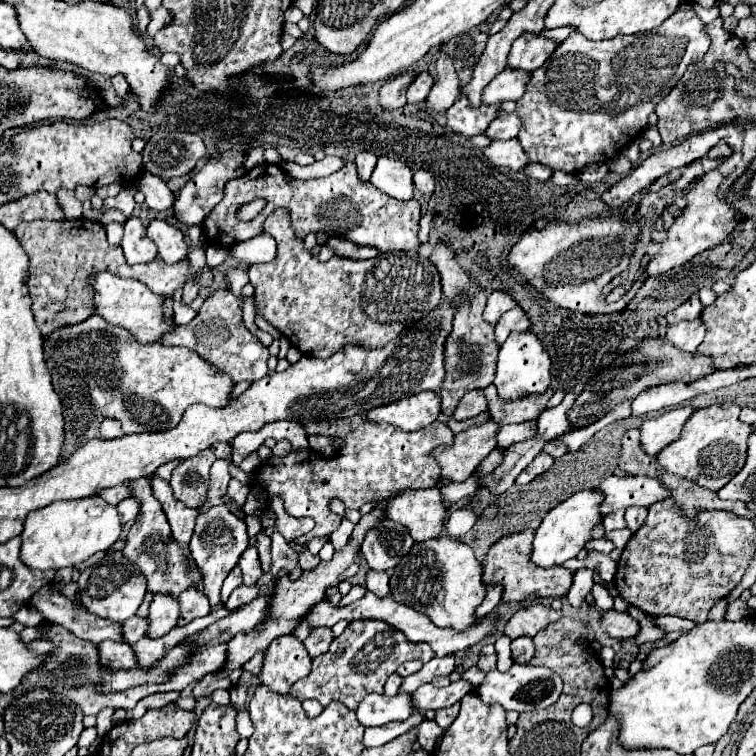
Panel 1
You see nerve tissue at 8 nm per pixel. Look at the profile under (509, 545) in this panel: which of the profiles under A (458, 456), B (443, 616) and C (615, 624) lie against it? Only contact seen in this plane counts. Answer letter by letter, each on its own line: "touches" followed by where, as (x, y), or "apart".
A: apart
B: touches (481, 575)
C: apart

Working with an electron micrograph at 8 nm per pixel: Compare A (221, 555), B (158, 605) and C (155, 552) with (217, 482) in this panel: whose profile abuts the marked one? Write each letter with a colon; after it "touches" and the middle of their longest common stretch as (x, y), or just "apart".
A: touches (211, 506)
B: apart
C: apart

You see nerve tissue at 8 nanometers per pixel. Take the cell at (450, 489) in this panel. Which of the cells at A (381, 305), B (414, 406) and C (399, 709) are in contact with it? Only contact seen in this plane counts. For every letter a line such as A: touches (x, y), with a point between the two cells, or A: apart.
A: apart
B: apart
C: apart

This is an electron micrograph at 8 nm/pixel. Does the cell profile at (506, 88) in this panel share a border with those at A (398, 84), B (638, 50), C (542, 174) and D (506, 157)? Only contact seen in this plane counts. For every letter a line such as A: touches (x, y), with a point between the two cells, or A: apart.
A: apart
B: touches (524, 86)
C: apart
D: apart

